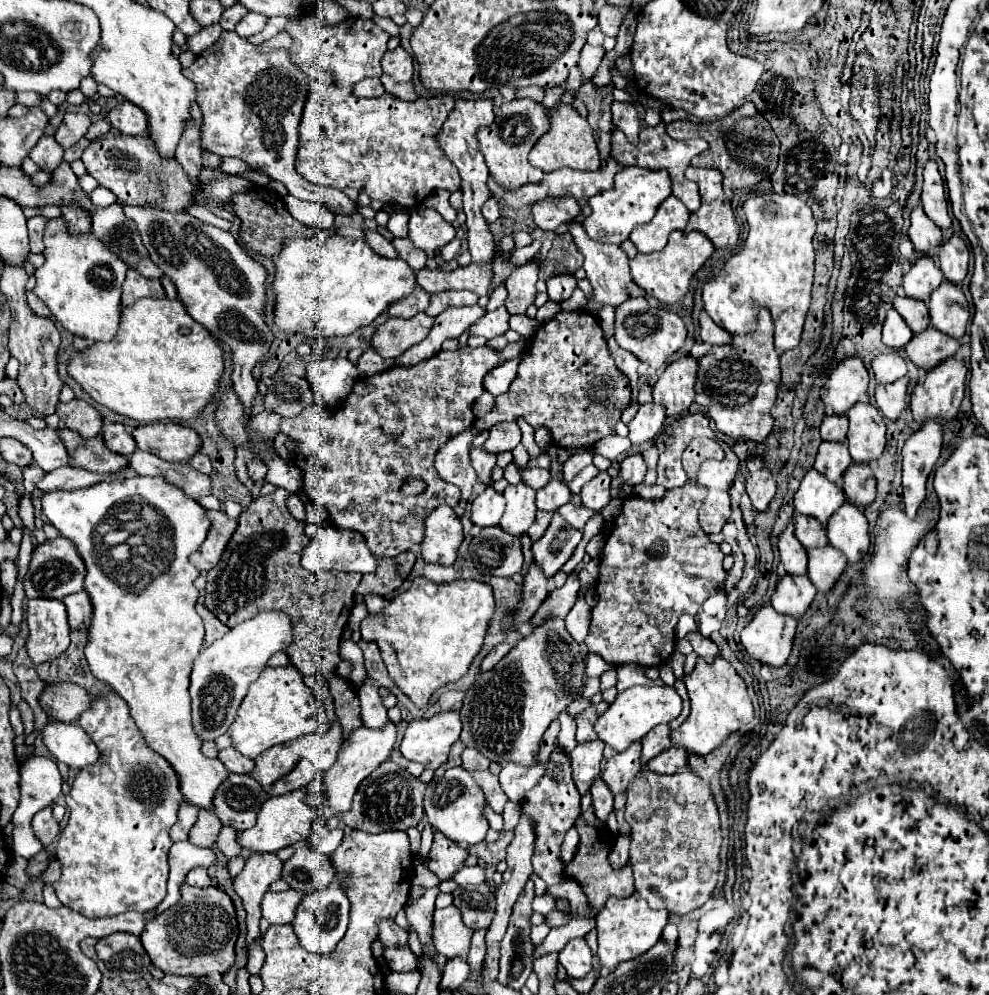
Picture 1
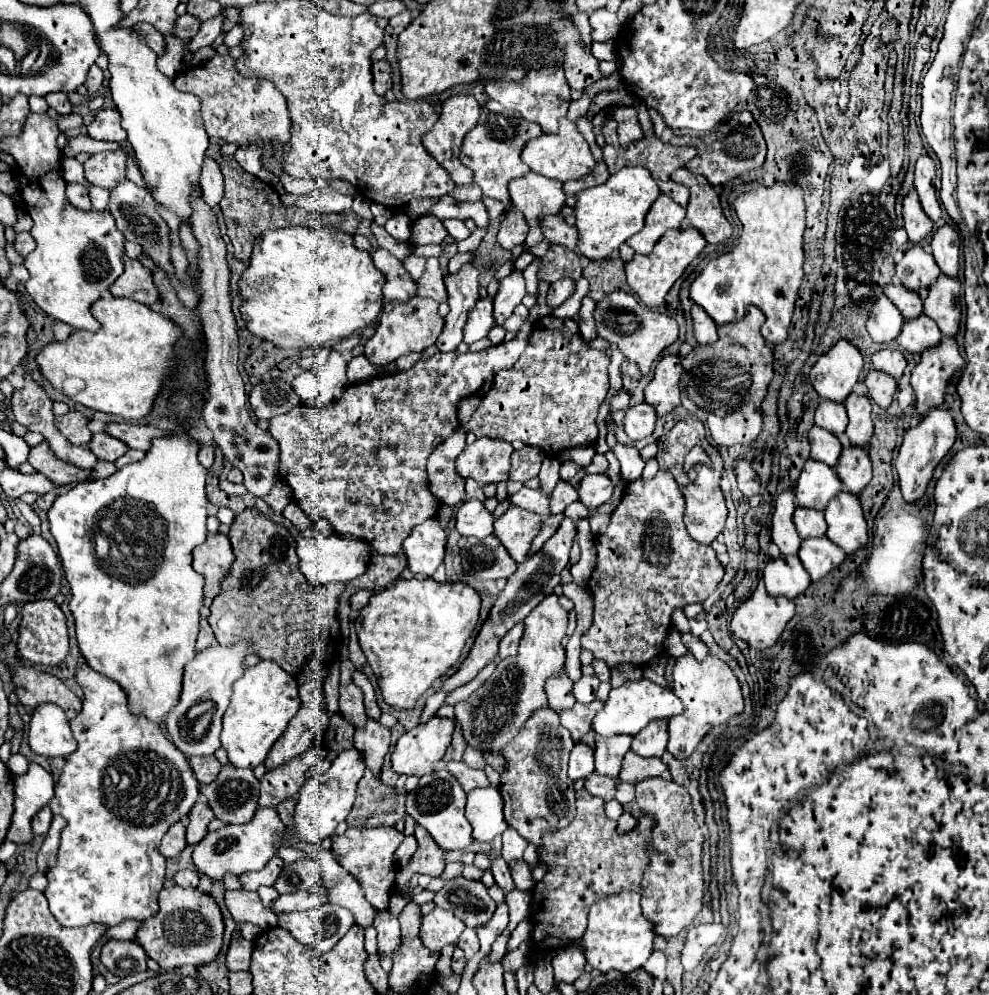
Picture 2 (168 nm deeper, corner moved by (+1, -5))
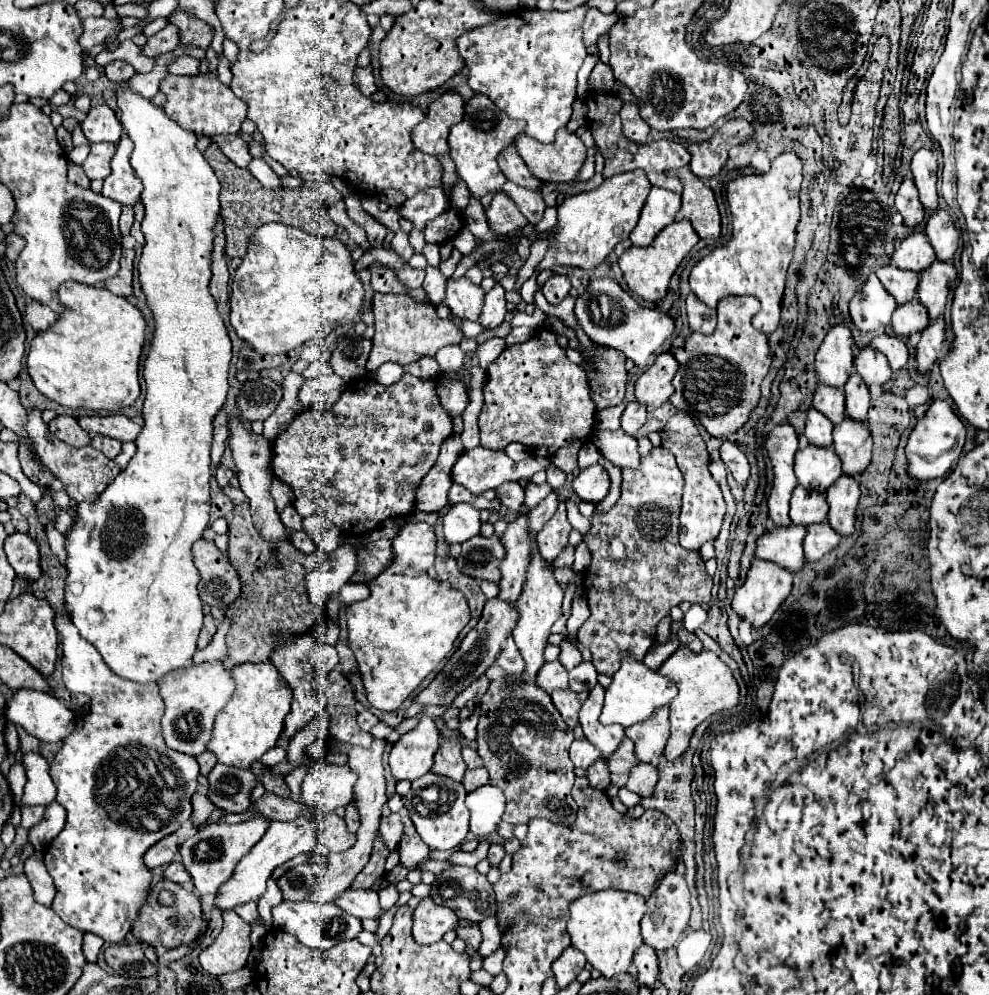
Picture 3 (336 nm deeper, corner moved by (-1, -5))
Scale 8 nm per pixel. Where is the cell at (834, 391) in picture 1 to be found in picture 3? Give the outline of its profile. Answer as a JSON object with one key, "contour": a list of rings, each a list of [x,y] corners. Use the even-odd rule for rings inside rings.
{"contour":[[[843,324],[829,330],[823,344],[817,350],[815,370],[819,382],[833,388],[843,388],[851,376],[855,362],[853,354],[853,336],[851,330]]]}

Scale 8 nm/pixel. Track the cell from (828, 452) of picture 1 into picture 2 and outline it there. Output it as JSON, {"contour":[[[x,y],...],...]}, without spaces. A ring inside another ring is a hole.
{"contour":[[[813,426],[809,432],[809,444],[811,444],[811,458],[813,460],[821,460],[827,466],[835,468],[839,454],[843,450],[843,446],[835,434],[831,434],[829,430],[823,430],[819,426]]]}

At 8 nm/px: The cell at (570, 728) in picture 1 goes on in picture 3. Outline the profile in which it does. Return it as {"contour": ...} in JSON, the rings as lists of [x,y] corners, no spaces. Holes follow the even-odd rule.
{"contour":[[[555,660],[555,662],[547,662],[543,666],[543,670],[539,670],[539,678],[535,680],[539,688],[547,690],[549,694],[555,690],[567,690],[569,688],[569,678],[567,678],[567,670]]]}

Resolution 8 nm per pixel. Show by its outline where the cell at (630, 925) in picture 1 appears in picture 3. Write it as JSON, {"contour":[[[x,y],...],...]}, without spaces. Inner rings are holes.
{"contour":[[[611,888],[577,898],[571,904],[571,918],[567,924],[571,944],[579,948],[585,954],[587,962],[605,978],[613,978],[621,972],[627,972],[637,948],[643,946],[639,922],[645,912],[645,898],[635,892],[621,892]]]}

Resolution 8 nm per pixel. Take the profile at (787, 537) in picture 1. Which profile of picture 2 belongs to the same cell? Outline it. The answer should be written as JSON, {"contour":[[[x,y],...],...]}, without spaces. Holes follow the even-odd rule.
{"contour":[[[793,488],[781,492],[773,502],[773,516],[771,516],[771,540],[779,546],[783,554],[797,554],[801,546],[801,538],[793,524],[795,512],[795,494]]]}

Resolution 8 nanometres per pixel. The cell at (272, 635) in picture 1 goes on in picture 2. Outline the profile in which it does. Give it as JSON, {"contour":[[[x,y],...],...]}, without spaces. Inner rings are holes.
{"contour":[[[239,642],[235,646],[215,644],[203,652],[199,652],[187,666],[183,674],[183,690],[179,704],[167,714],[165,732],[173,746],[177,746],[187,756],[207,756],[213,754],[219,744],[221,718],[229,706],[233,682],[243,674],[243,658],[251,654],[251,646],[247,642]]]}

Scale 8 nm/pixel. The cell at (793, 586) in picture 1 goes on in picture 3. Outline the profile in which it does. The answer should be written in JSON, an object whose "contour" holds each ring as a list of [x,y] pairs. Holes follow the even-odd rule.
{"contour":[[[791,524],[787,530],[775,528],[773,532],[767,532],[757,540],[757,558],[775,562],[777,566],[789,570],[791,574],[797,574],[805,566],[803,556],[803,538],[805,528]]]}

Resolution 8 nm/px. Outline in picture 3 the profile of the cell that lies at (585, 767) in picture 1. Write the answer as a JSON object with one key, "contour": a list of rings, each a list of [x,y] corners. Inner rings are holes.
{"contour":[[[585,738],[573,740],[573,744],[569,748],[569,756],[571,756],[571,762],[575,764],[575,768],[583,768],[583,770],[587,770],[589,766],[593,766],[599,760],[599,758],[595,758],[595,746],[589,744]]]}

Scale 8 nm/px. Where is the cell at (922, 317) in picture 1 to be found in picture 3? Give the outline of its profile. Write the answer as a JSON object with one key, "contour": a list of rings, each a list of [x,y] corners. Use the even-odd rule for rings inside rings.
{"contour":[[[891,264],[885,268],[877,268],[877,278],[887,288],[887,292],[897,300],[897,304],[911,302],[917,296],[919,276],[915,272],[905,272]]]}

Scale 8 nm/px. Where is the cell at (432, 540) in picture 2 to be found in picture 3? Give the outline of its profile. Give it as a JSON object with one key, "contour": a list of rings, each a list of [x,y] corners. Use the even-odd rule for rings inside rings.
{"contour":[[[409,522],[403,526],[405,534],[399,542],[399,562],[387,568],[371,586],[371,598],[355,602],[347,608],[349,646],[355,652],[359,672],[367,690],[369,702],[377,710],[397,710],[411,696],[413,690],[437,668],[455,648],[459,632],[469,624],[469,604],[461,590],[445,588],[439,580],[429,578],[427,572],[435,562],[437,536],[427,522]]]}

